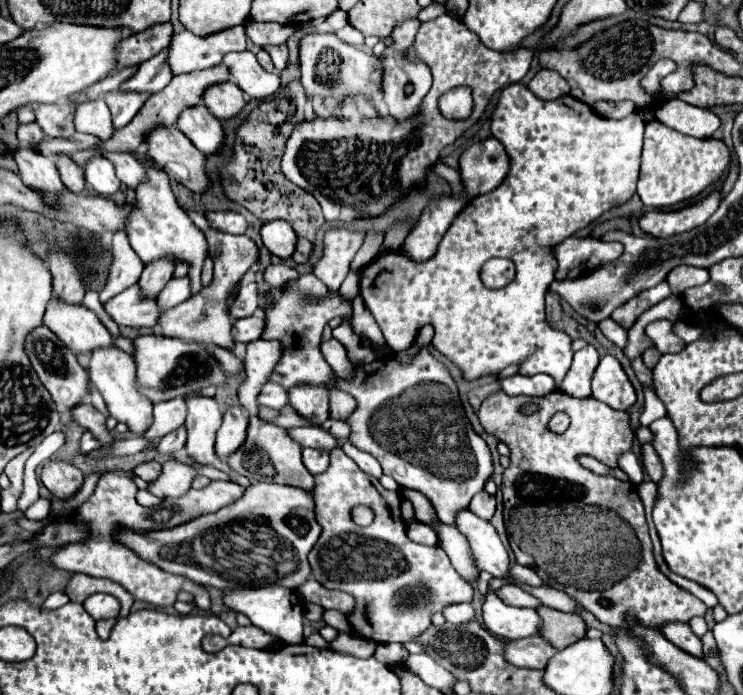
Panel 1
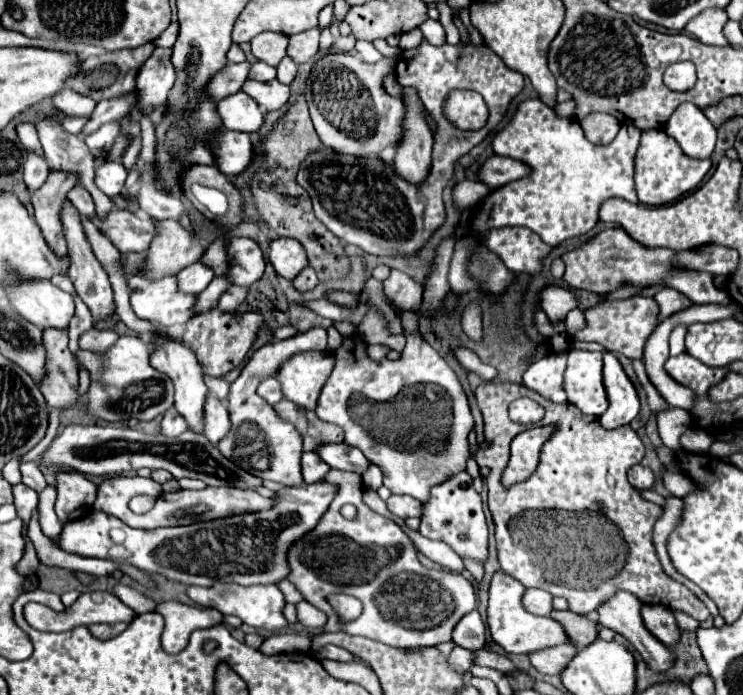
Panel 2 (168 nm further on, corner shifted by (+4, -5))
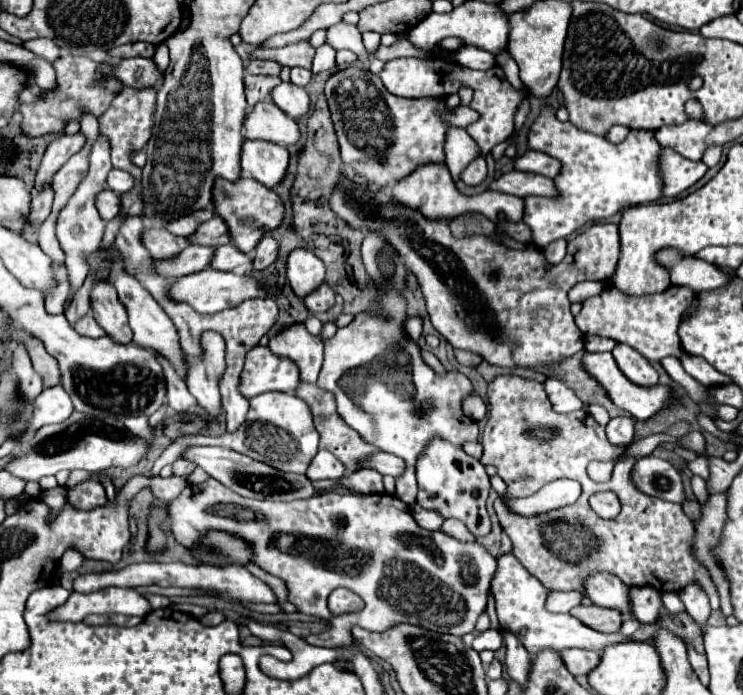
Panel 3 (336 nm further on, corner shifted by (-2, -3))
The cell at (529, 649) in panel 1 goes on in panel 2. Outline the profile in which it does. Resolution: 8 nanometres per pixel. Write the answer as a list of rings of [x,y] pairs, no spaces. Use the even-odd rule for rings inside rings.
[[[566,643],[566,645],[556,645],[528,653],[528,659],[536,671],[544,675],[560,675],[560,669],[564,669],[564,665],[570,661],[570,657],[576,655],[576,651],[578,649],[574,645]]]

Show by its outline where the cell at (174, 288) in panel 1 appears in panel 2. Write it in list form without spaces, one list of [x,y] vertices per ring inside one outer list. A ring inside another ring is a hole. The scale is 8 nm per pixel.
[[[196,261],[188,267],[184,267],[176,275],[176,279],[178,279],[178,289],[182,293],[194,293],[196,295],[208,287],[208,283],[214,279],[214,271],[208,269],[206,265],[202,265],[200,261]]]

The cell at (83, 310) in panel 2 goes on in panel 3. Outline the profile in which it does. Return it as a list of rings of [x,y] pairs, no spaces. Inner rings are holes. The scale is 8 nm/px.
[[[98,137],[96,143],[92,145],[92,153],[90,153],[90,171],[86,175],[86,179],[78,185],[78,191],[70,197],[70,201],[62,207],[62,211],[58,213],[58,221],[56,221],[56,239],[66,255],[66,267],[68,267],[68,281],[72,291],[78,291],[78,287],[82,287],[84,279],[86,279],[86,271],[88,269],[88,255],[94,253],[98,249],[98,243],[102,241],[102,231],[104,231],[104,219],[100,217],[98,209],[96,209],[96,195],[100,191],[106,189],[106,175],[112,169],[110,163],[110,155],[108,155],[110,147],[106,143],[106,137]]]

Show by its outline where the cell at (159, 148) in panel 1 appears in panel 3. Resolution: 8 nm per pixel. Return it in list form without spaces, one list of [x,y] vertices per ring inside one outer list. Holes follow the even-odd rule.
[[[240,179],[238,183],[226,181],[226,193],[224,197],[216,197],[216,213],[226,219],[230,227],[230,237],[236,243],[240,251],[252,253],[258,245],[258,241],[270,233],[272,229],[280,227],[284,219],[284,201],[280,199],[278,193],[268,189],[266,185],[254,181],[254,179]]]

